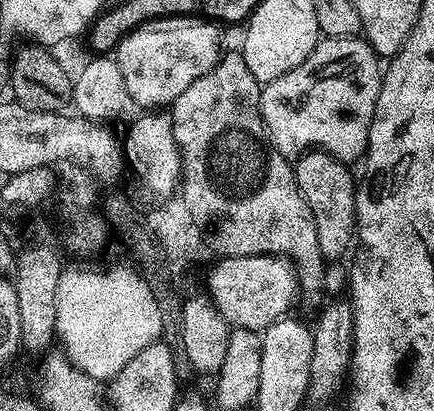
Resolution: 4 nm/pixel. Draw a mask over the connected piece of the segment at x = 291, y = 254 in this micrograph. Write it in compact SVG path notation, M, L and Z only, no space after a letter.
M226 50L221 58L217 60L217 64L207 73L203 73L203 77L199 77L199 81L187 85L187 89L183 89L183 93L179 93L179 97L171 104L171 118L173 121L173 132L177 138L177 146L181 149L181 166L183 168L183 182L179 188L180 194L187 209L191 209L192 216L207 247L213 251L218 251L218 256L232 257L234 255L283 255L293 260L297 268L297 281L302 292L305 291L309 295L313 295L322 290L324 285L324 269L326 259L322 257L319 249L319 233L315 229L315 217L311 217L311 209L307 205L307 201L303 197L303 193L297 184L297 178L293 172L293 163L284 155L280 155L278 151L274 151L268 142L263 138L263 128L261 125L261 89L262 84L258 83L255 77L251 77L251 69L247 69L247 61L243 61L240 50Z

